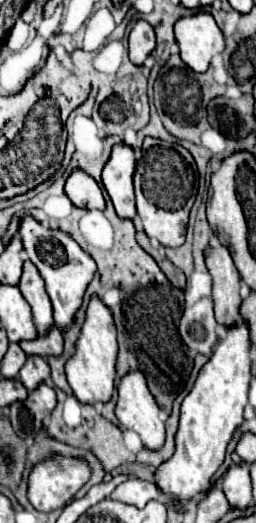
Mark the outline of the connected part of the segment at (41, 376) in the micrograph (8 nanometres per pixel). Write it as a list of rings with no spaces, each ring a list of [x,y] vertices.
[[[40,356],[28,358],[28,362],[20,370],[20,382],[28,390],[36,390],[36,386],[40,386],[40,382],[50,384],[50,366],[48,366],[48,362]]]

